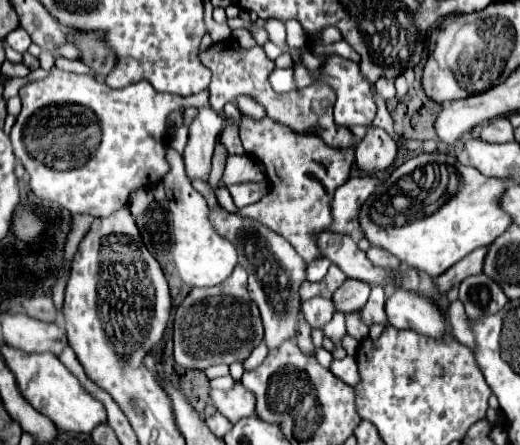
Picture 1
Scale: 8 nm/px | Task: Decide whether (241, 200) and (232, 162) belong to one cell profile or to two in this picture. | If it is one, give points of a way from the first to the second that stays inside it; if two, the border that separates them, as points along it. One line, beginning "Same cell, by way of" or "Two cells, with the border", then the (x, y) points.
Two cells, with the border (228, 186), (232, 184), (254, 183), (266, 180)

